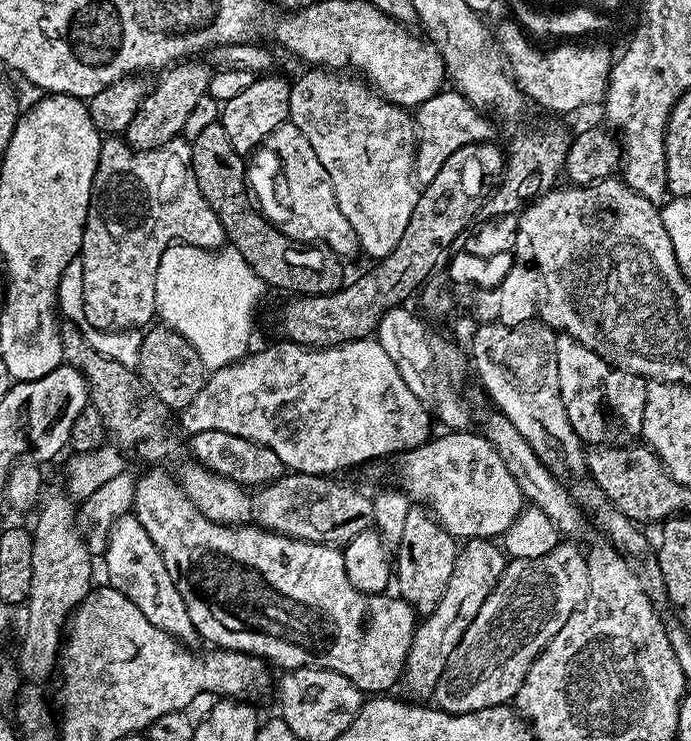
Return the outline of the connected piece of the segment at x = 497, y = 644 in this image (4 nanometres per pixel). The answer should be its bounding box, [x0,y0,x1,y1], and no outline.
[430,542,588,716]

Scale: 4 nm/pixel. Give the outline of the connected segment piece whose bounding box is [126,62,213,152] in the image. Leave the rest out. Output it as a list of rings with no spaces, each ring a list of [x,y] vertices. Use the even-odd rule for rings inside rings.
[[[177,62],[171,65],[159,77],[161,80],[157,82],[156,88],[154,84],[138,106],[133,121],[126,131],[128,147],[145,152],[151,148],[161,148],[166,142],[177,139],[185,131],[192,112],[201,106],[202,97],[208,91],[212,74],[212,68],[203,62]]]

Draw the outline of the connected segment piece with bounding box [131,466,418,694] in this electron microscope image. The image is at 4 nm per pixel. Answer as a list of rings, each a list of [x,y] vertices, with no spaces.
[[[156,466],[144,477],[137,479],[134,490],[131,511],[136,516],[143,529],[149,534],[150,540],[158,548],[159,554],[173,578],[174,586],[182,596],[186,610],[189,611],[190,622],[197,628],[197,634],[201,641],[209,640],[209,645],[220,650],[229,652],[249,652],[251,656],[258,656],[269,665],[277,664],[280,670],[291,670],[294,668],[328,668],[331,672],[342,674],[351,684],[355,684],[364,694],[384,694],[387,688],[392,688],[401,679],[406,654],[410,650],[412,635],[416,632],[418,617],[412,611],[412,607],[404,600],[393,598],[388,594],[373,594],[371,592],[360,592],[354,586],[350,586],[350,578],[346,578],[346,566],[344,565],[344,553],[339,547],[328,544],[312,544],[310,541],[292,539],[282,536],[277,532],[268,531],[259,526],[233,526],[230,524],[216,524],[207,520],[191,504],[190,498],[183,491],[180,484],[170,475],[163,472],[163,467]]]

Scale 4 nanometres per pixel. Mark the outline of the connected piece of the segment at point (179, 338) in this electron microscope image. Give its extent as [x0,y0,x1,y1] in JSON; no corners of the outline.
[139,326,206,409]

